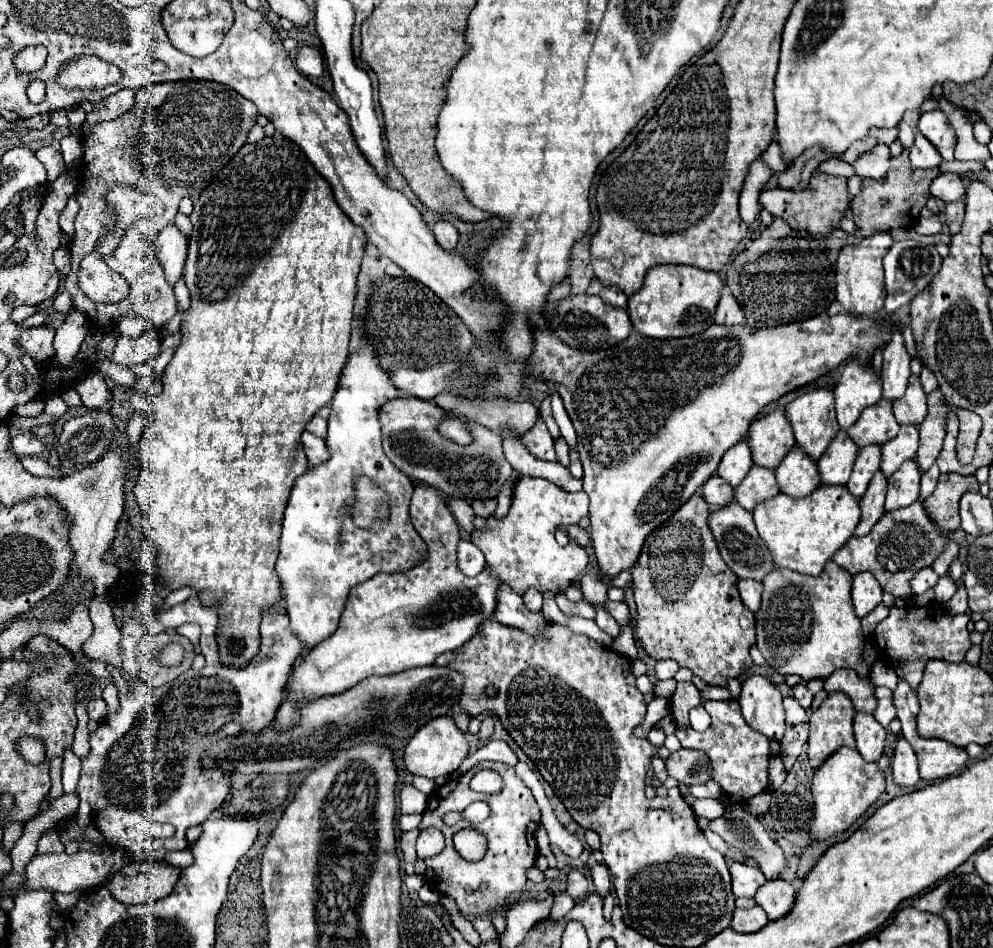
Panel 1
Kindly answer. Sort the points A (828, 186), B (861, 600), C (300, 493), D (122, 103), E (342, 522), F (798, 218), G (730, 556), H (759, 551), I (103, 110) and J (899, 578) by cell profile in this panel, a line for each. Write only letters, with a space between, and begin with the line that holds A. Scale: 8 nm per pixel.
A F
B
C E
D I
G H
J

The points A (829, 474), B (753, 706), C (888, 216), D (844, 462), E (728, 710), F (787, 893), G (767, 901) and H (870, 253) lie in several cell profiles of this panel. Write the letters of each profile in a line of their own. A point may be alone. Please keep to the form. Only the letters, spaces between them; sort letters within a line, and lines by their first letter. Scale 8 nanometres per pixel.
A D
B
C
E
F G
H

